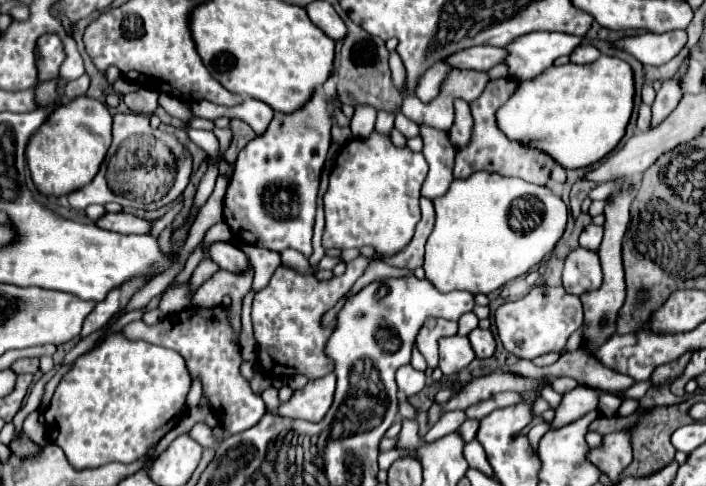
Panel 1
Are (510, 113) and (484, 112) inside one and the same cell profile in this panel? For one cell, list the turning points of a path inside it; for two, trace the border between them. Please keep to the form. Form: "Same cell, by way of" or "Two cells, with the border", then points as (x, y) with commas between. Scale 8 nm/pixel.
Two cells, with the border (518, 87), (514, 95), (511, 96), (511, 99), (498, 109), (495, 116), (499, 130), (502, 130), (508, 139), (515, 141)

